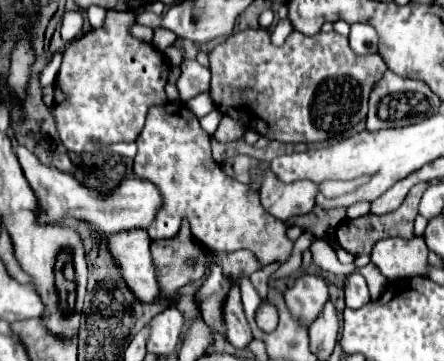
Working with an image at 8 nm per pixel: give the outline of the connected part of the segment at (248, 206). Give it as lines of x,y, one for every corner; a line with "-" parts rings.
176,100
152,106
136,145
134,174
156,184
162,196
162,206
148,228
152,240
176,236
180,218
188,218
194,238
210,250
236,252
246,248
254,252
264,266
288,260
294,244
286,238
286,224
262,208
260,196
252,194
248,184
226,176
218,168
210,154
208,134
184,102

